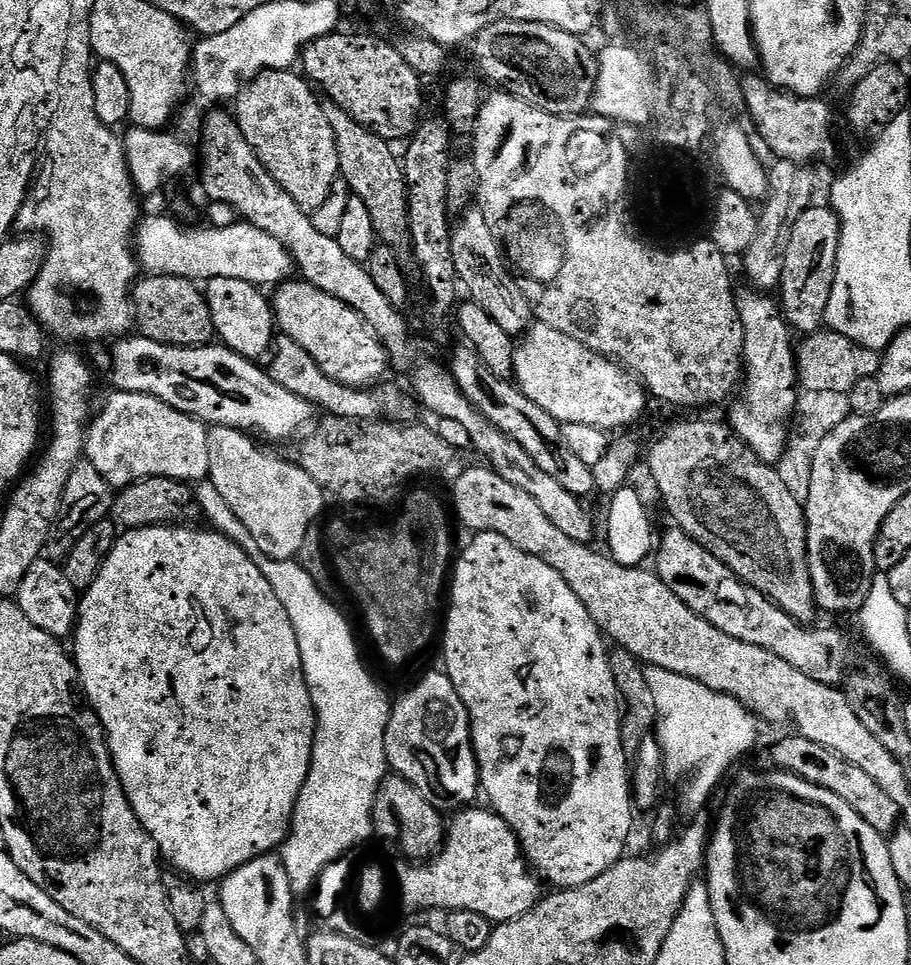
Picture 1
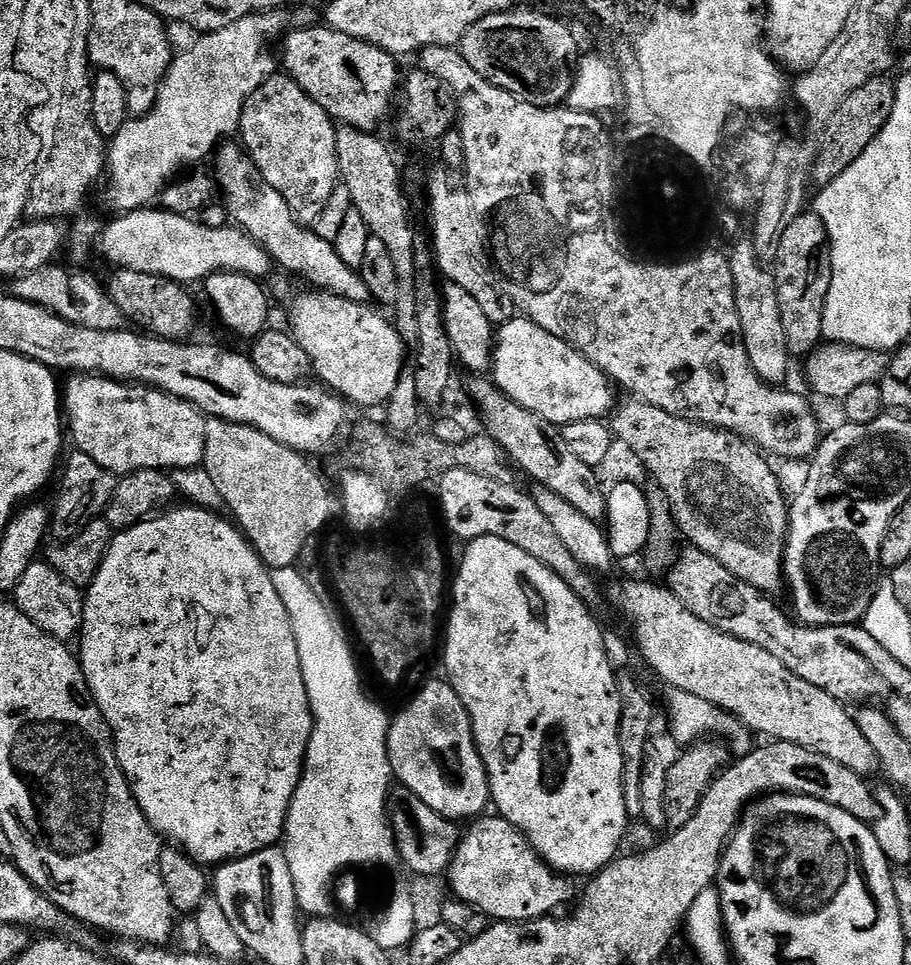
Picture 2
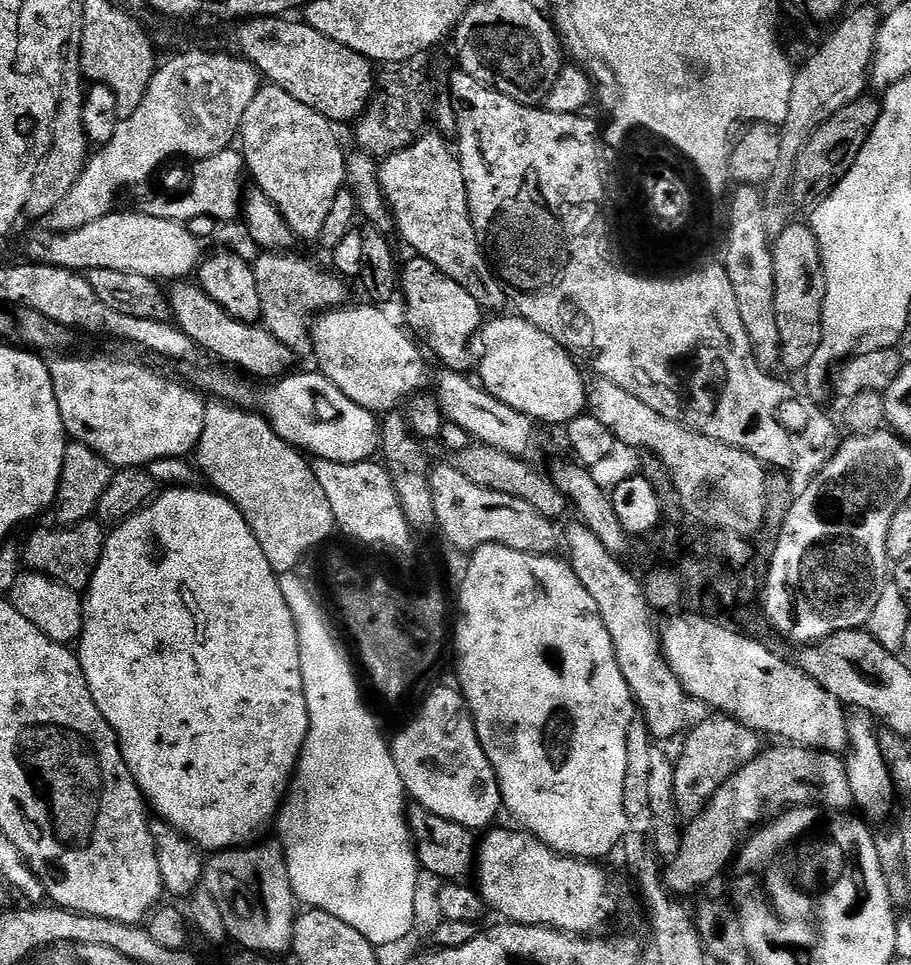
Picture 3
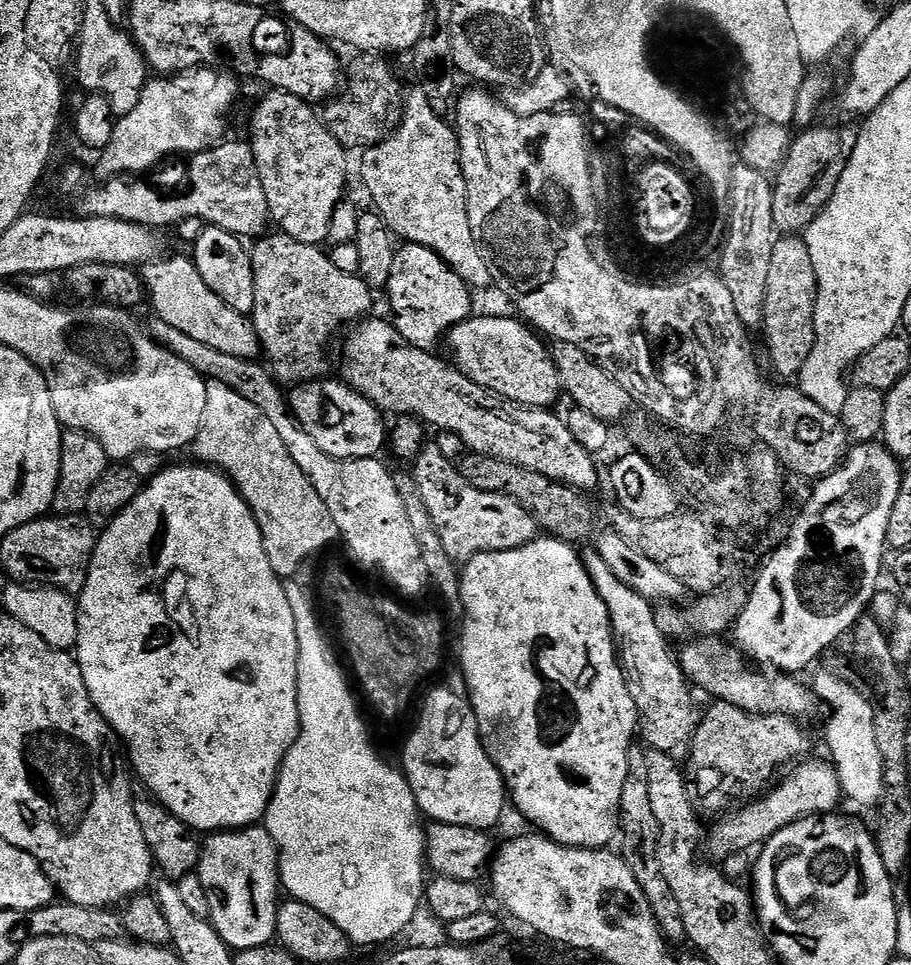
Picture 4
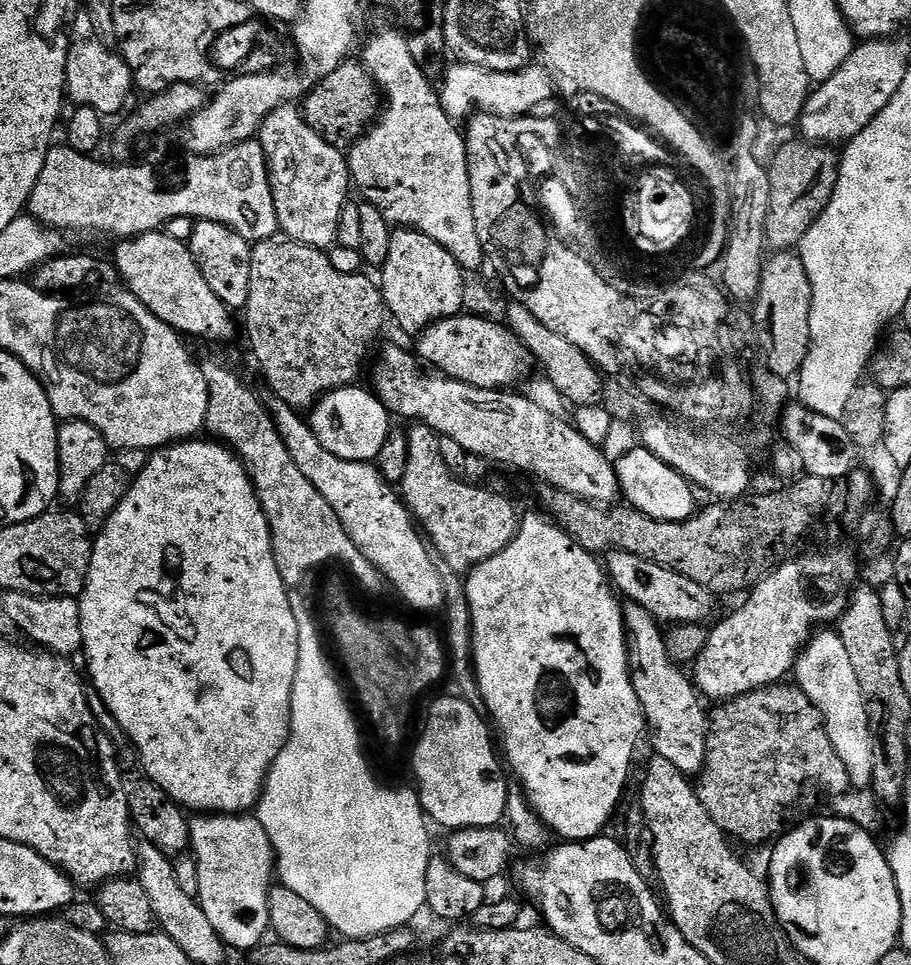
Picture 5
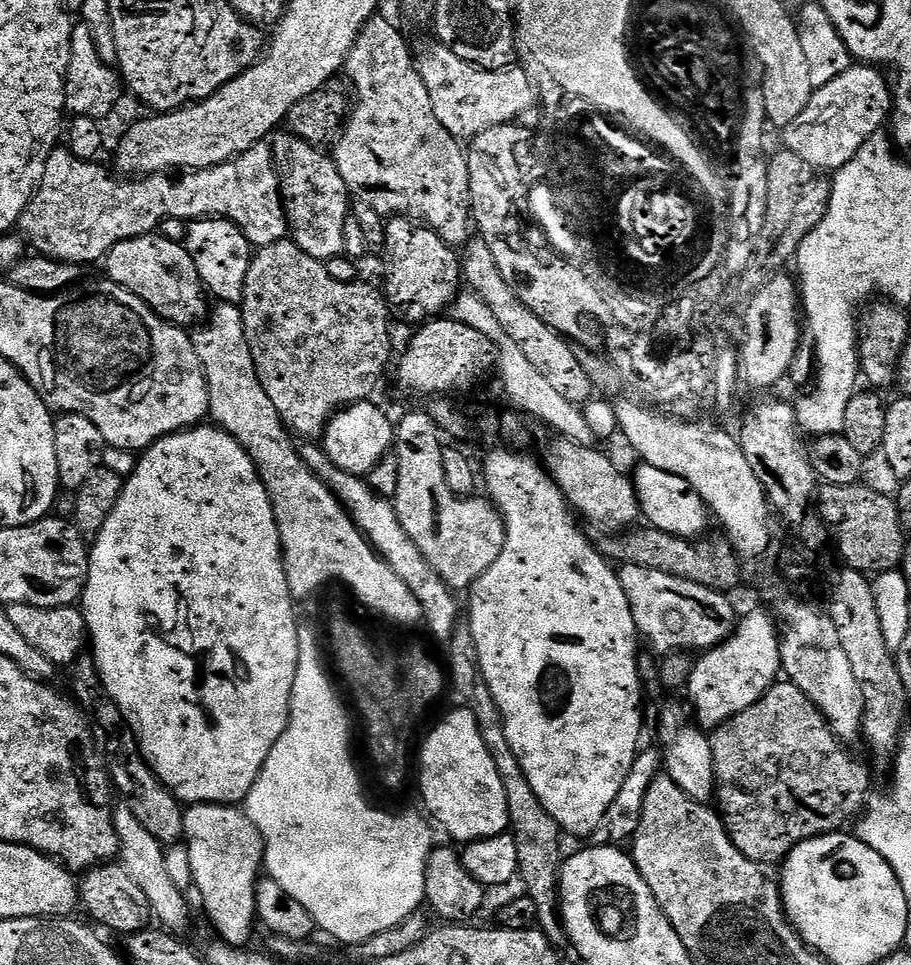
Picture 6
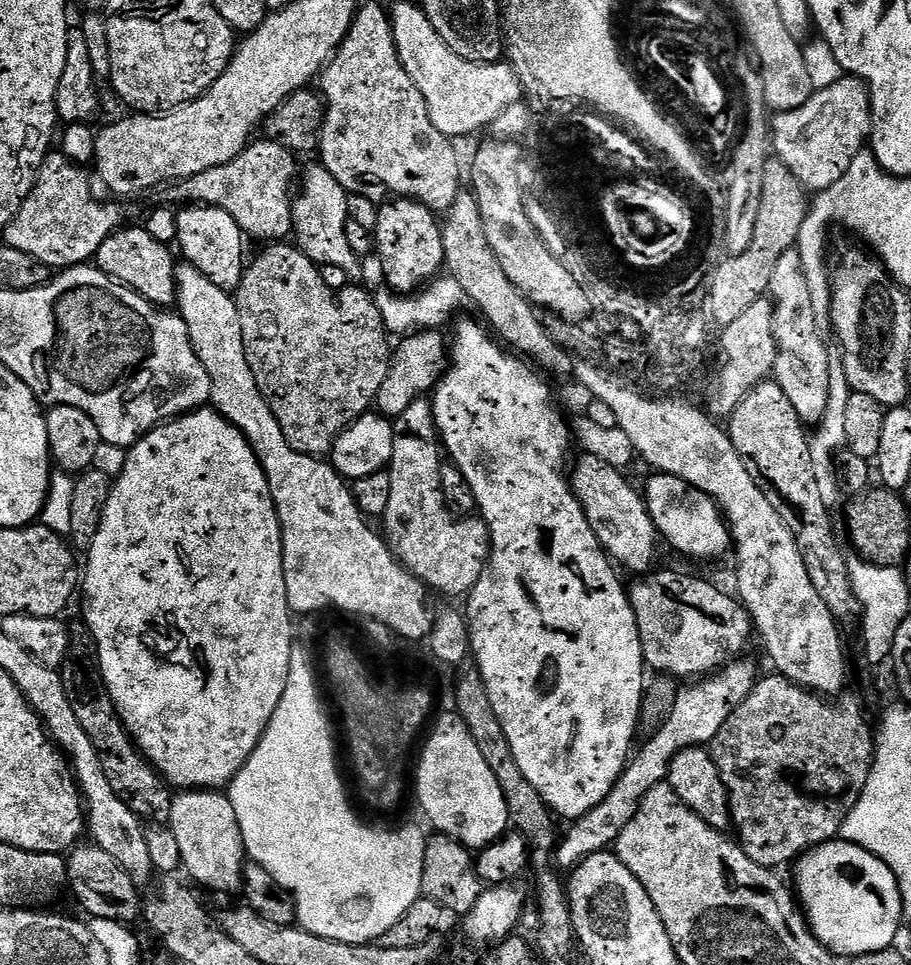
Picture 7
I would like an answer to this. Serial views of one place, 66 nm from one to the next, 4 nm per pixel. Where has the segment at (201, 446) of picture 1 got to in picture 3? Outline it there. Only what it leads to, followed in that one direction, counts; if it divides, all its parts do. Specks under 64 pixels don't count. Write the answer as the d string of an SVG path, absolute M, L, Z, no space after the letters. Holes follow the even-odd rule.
M60 354L47 361L50 370L50 378L54 382L54 398L58 398L58 414L62 414L62 426L65 433L75 443L90 446L106 462L111 464L113 469L121 468L142 468L158 458L174 458L175 456L187 457L195 453L196 443L202 438L202 426L204 425L204 409L206 400L201 393L193 390L187 383L179 384L168 376L159 376L148 364L139 364L136 360L123 360L120 356L68 356L72 354Z

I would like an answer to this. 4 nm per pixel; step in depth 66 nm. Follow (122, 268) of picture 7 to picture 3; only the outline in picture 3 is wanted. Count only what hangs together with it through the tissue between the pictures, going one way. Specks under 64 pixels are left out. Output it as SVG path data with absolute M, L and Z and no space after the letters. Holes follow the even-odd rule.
M173 283L166 295L174 323L186 334L190 334L190 338L194 338L201 353L208 355L209 352L210 355L217 356L221 365L231 366L249 377L257 376L263 382L275 382L293 371L294 353L282 342L278 342L278 338L274 338L268 328L259 323L247 324L234 318L226 309L218 306L218 302L210 298L210 294L203 291L199 283Z

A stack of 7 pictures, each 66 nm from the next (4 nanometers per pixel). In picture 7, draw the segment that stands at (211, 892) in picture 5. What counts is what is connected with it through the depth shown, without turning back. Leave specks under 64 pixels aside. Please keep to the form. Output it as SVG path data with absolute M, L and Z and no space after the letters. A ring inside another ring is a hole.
M180 790L173 795L170 814L166 824L171 828L178 849L181 851L181 865L183 871L188 871L198 883L212 892L241 891L244 883L244 865L246 853L242 830L238 826L238 814L234 814L234 806L230 798L220 790Z

